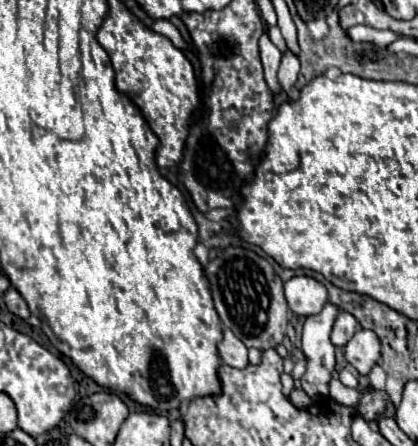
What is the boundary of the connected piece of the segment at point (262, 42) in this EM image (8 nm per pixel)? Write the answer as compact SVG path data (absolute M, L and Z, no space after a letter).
M263 32L261 38L259 38L259 54L261 54L263 70L265 70L265 82L273 90L273 94L279 94L281 92L281 86L277 82L277 68L279 68L279 62L281 62L281 52L269 40L269 34L267 32Z

